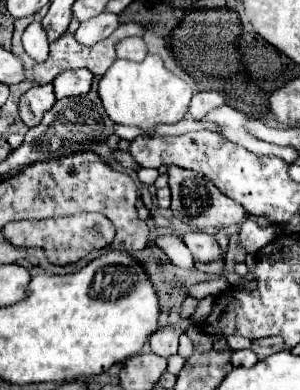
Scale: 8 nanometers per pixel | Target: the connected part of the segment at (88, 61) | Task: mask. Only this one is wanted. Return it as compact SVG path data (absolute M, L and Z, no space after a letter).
M133 22L121 24L105 42L99 42L97 46L81 46L73 36L63 34L57 42L51 44L49 62L37 64L37 66L33 68L35 80L37 80L37 84L49 84L49 82L53 82L53 78L57 78L61 72L65 72L65 70L75 70L75 68L87 68L89 72L93 72L95 76L101 78L101 76L109 70L109 66L117 60L117 56L115 56L115 44L121 42L123 38L129 38L129 36L143 36L143 28L141 28L139 24L133 24Z

